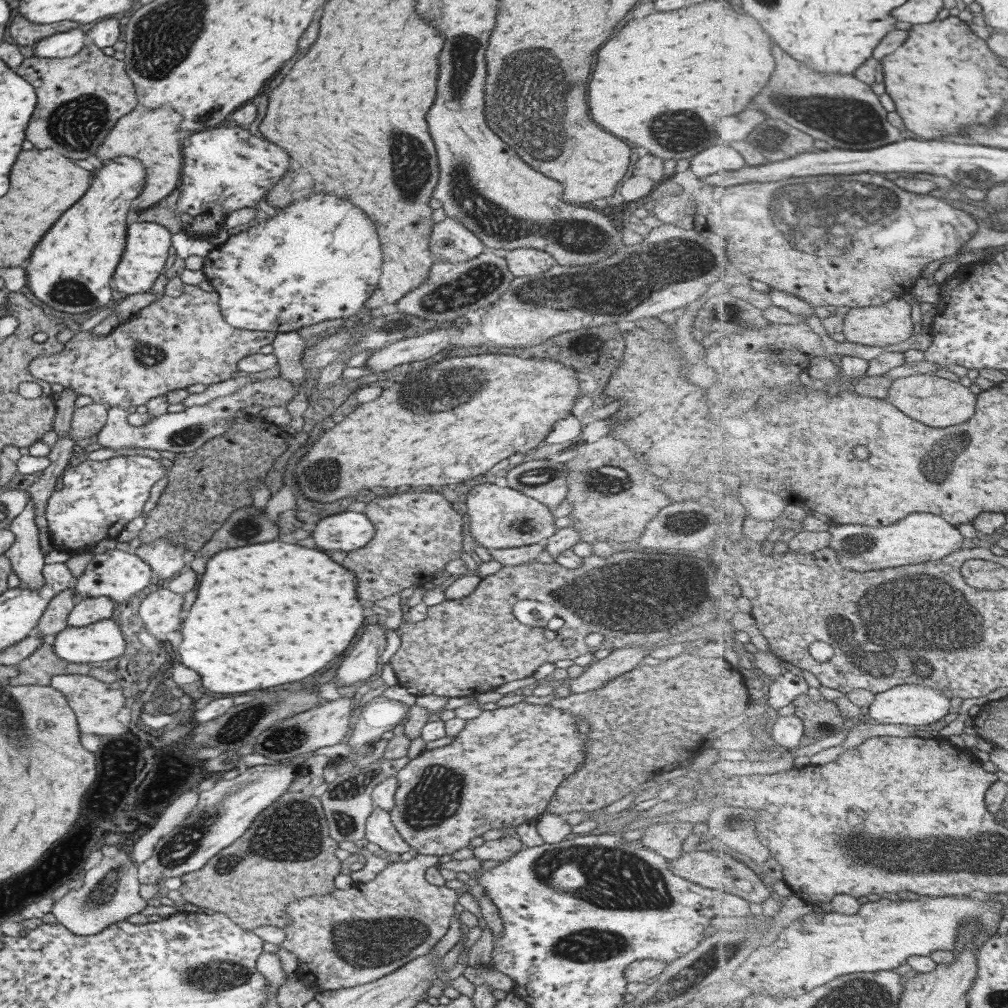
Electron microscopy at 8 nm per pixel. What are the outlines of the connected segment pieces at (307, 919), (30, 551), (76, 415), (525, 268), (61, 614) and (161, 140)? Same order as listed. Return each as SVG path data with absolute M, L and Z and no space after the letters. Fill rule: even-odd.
M416 853L409 861L388 862L368 882L288 902L285 912L289 922L282 928L285 937L279 945L296 958L297 968L290 976L304 981L316 991L346 989L373 982L404 966L406 962L427 954L447 932L458 898L455 889L431 885L423 878L425 868L437 865L437 857Z
M31 498L7 528L14 536L11 546L4 552L10 567L20 578L21 587L38 589L43 582L41 571L44 555L38 545Z
M91 403L74 409L70 421L68 436L75 443L84 444L93 439L106 421L105 406Z
M517 247L506 251L504 260L513 276L531 276L546 272L556 265L554 259L535 247Z
M72 585L60 590L59 593L55 594L55 596L49 600L33 631L37 633L38 637L41 637L44 642L50 642L54 634L57 634L57 632L67 626L67 615L76 601L74 592L72 591Z
M137 105L114 122L103 139L103 144L98 146L95 158L99 162L105 162L115 156L133 156L139 158L139 162L145 166L147 184L144 185L139 198L135 199L139 206L134 205L131 209L140 211L156 205L180 184L183 141L178 137L178 126L181 121L182 116L169 105L161 105L156 109L146 109L143 105Z

